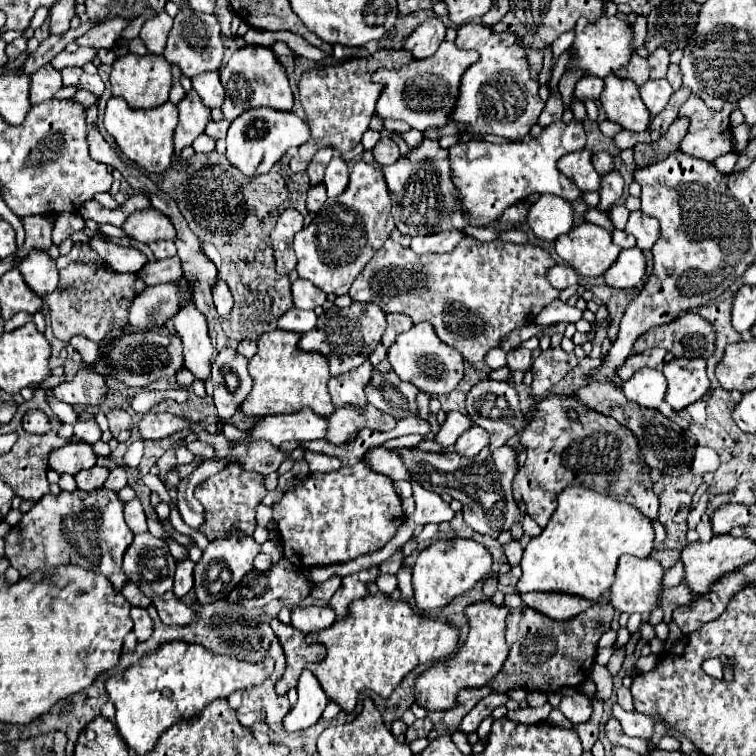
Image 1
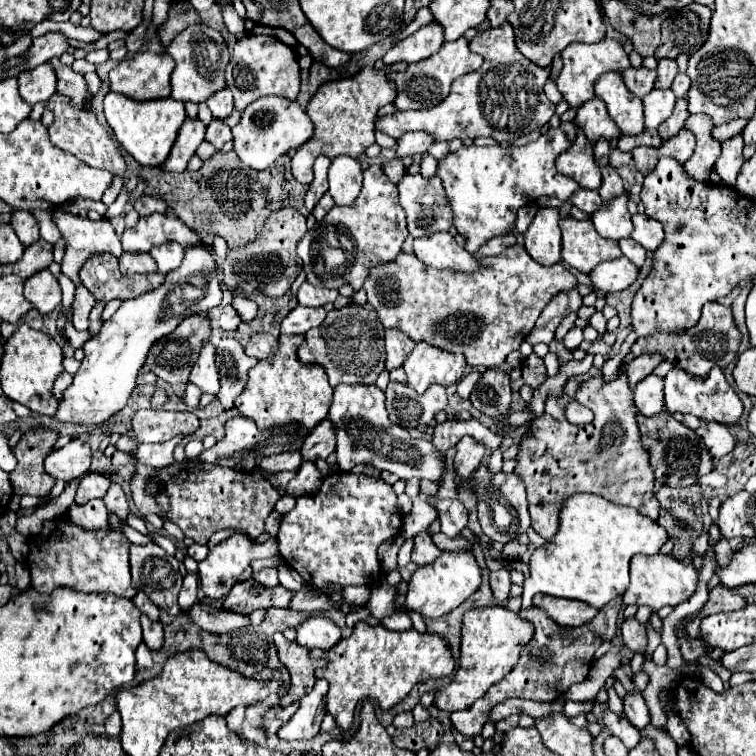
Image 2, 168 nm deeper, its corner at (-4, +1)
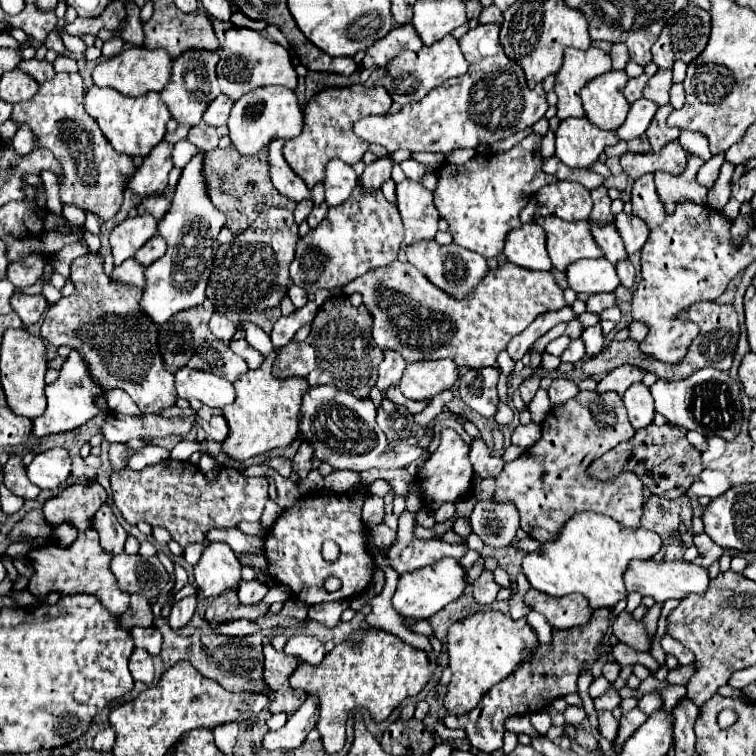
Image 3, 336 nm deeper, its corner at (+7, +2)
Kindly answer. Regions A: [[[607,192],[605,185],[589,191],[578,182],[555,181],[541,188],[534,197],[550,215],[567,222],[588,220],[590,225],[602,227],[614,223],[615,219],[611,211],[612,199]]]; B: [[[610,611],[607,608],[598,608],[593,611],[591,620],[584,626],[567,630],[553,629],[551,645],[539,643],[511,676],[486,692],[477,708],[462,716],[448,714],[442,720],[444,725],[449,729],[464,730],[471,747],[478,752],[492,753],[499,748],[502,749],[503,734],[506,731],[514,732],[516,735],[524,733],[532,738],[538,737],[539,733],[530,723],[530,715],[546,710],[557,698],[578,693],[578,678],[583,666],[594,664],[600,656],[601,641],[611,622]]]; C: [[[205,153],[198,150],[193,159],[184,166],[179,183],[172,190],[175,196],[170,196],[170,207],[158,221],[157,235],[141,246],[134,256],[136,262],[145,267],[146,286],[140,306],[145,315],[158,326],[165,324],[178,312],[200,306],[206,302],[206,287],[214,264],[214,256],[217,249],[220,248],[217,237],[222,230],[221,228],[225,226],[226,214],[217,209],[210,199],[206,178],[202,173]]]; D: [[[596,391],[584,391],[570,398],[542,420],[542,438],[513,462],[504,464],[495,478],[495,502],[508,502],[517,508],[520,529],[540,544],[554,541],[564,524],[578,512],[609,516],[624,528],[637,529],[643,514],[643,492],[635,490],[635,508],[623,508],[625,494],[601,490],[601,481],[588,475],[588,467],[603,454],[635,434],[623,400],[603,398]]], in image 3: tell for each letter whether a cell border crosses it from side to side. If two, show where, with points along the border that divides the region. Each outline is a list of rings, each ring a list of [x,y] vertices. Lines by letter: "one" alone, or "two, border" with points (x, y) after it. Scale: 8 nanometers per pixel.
A: two, border (590, 191), (592, 207), (588, 219)
B: two, border (529, 715), (527, 713), (511, 715), (504, 722), (506, 730)
C: two, border (157, 235), (166, 243), (166, 249), (159, 258), (145, 267)
D: one

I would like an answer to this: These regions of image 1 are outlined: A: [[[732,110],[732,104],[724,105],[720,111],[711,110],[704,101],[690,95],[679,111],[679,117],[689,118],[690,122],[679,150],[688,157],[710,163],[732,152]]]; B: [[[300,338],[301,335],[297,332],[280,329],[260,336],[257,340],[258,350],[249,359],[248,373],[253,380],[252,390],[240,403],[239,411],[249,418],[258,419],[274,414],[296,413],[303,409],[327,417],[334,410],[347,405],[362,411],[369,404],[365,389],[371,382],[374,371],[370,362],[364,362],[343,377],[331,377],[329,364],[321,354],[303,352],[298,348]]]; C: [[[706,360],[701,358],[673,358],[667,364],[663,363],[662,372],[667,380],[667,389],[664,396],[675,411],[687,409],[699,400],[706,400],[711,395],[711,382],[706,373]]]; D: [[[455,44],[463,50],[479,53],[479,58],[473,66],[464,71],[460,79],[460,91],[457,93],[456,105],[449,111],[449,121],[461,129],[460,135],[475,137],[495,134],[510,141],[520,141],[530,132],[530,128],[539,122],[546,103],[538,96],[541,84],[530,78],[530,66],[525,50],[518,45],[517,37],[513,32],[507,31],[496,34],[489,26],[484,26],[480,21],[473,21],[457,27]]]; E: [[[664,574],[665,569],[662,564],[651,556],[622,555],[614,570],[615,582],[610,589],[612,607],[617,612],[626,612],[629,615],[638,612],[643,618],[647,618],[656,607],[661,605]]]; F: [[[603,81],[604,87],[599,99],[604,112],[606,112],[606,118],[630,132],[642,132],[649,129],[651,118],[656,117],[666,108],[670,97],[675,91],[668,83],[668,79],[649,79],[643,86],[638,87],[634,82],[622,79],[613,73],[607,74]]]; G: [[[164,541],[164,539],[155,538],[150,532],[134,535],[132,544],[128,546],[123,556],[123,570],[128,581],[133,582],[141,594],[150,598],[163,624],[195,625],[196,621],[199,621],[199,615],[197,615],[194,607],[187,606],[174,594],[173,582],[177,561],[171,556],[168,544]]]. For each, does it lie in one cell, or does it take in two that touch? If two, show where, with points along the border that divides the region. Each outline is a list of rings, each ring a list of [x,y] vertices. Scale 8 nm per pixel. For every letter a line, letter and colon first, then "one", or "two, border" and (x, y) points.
A: one
B: two, border (331, 377), (327, 381), (326, 386), (331, 403), (336, 408)
C: one
D: one
E: one
F: two, border (639, 87), (640, 100), (651, 117)
G: one

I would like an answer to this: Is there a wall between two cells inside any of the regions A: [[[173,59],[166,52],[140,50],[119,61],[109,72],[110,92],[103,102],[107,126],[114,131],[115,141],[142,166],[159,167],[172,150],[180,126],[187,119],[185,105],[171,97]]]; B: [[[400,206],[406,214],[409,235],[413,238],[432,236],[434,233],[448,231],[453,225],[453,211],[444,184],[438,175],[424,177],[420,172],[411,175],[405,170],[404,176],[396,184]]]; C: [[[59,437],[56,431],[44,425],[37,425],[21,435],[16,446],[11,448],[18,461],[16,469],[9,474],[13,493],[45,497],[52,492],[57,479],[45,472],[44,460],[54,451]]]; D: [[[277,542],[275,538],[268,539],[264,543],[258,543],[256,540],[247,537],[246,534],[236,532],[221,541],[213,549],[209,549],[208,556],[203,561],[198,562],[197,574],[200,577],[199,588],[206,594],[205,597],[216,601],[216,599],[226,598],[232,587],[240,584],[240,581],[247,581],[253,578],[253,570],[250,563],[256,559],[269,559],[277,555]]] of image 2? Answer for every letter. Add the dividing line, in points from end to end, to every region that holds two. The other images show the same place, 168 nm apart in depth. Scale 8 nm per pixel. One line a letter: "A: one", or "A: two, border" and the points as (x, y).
A: two, border (110, 91), (121, 92), (136, 101), (170, 97)
B: one
C: one
D: one

